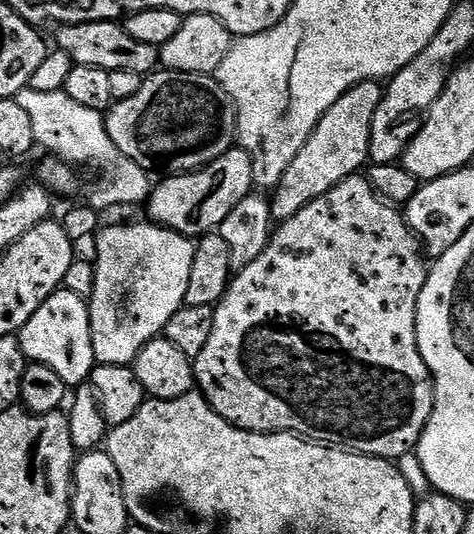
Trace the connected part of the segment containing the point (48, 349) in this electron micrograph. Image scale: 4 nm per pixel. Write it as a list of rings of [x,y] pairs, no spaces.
[[[64,287],[48,297],[27,319],[27,323],[19,334],[21,349],[26,358],[34,365],[51,367],[63,379],[66,387],[81,387],[90,380],[97,365],[97,356],[93,350],[93,336],[91,335],[91,319],[86,298],[67,291]]]

